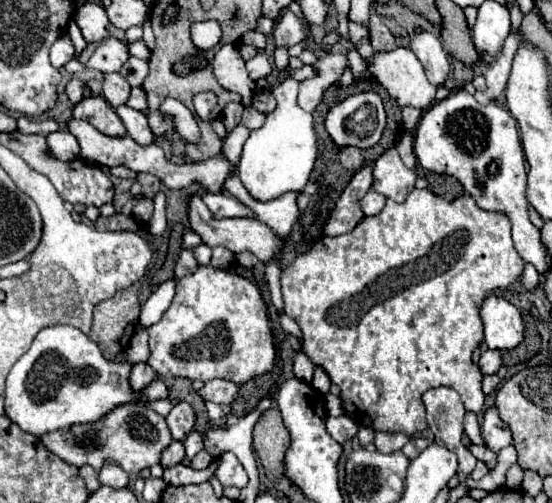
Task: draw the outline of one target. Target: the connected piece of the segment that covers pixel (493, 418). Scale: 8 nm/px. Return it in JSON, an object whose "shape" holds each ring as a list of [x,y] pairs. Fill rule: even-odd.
{"shape":[[[490,407],[484,413],[484,421],[482,421],[482,439],[486,443],[488,449],[492,449],[494,453],[498,453],[500,449],[508,447],[512,443],[512,433],[508,429],[508,425],[502,423],[502,419],[498,417],[498,411],[494,407]]]}

